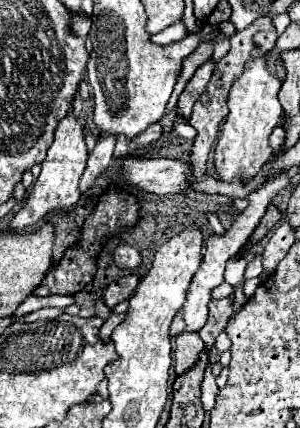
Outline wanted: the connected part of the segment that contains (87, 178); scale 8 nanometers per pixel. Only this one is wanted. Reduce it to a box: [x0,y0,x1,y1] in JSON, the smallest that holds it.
[80,136,116,194]

